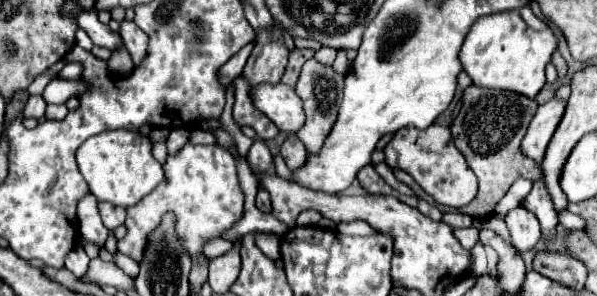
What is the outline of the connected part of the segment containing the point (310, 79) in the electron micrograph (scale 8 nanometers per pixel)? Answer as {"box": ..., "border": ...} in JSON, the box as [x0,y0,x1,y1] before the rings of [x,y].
{"box":[296,58,344,154],"border":[[[310,58],[304,64],[300,80],[296,84],[296,94],[300,96],[300,100],[304,104],[306,124],[296,132],[296,136],[304,142],[308,154],[318,154],[326,136],[330,134],[330,130],[336,122],[336,116],[338,116],[340,102],[342,102],[342,86],[344,86],[344,74],[336,74],[332,68],[324,68],[314,58]]]}

